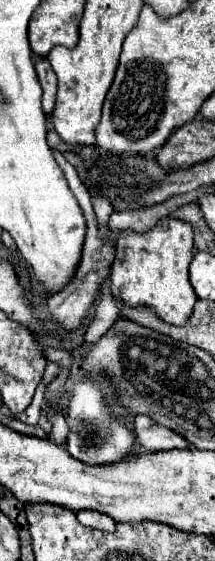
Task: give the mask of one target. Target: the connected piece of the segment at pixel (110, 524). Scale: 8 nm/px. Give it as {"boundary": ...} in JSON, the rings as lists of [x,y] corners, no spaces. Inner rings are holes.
{"boundary":[[[81,510],[76,513],[78,515],[78,521],[82,525],[88,525],[88,527],[94,527],[94,529],[102,529],[102,531],[114,531],[116,527],[116,521],[108,515],[102,515],[102,513],[96,513],[94,510]]]}

